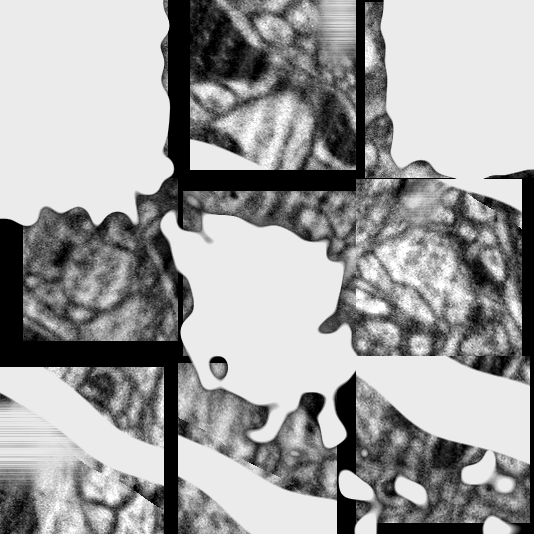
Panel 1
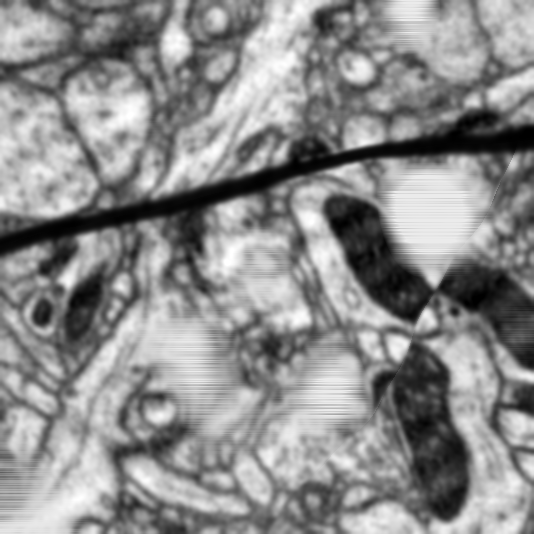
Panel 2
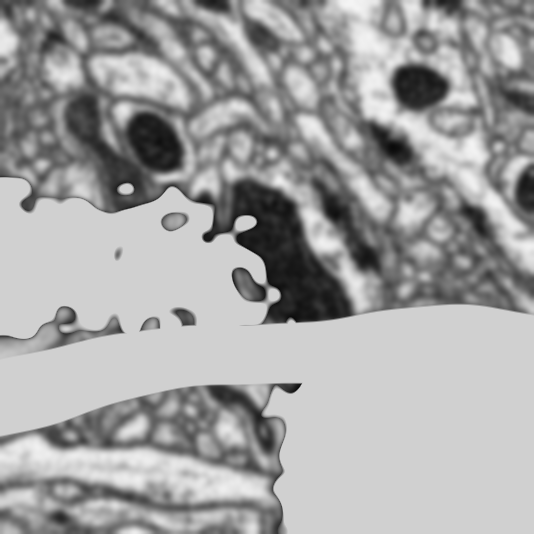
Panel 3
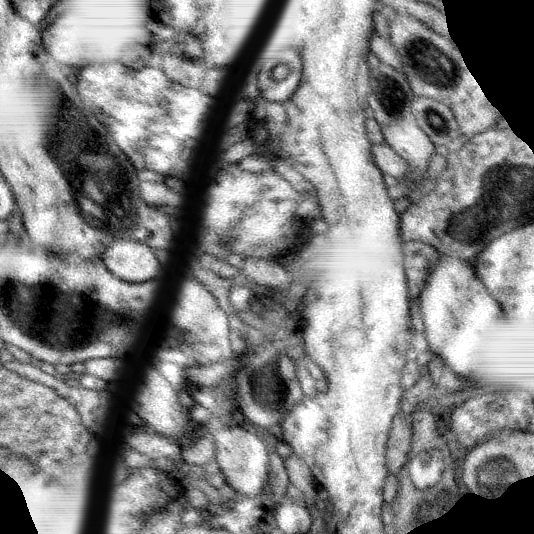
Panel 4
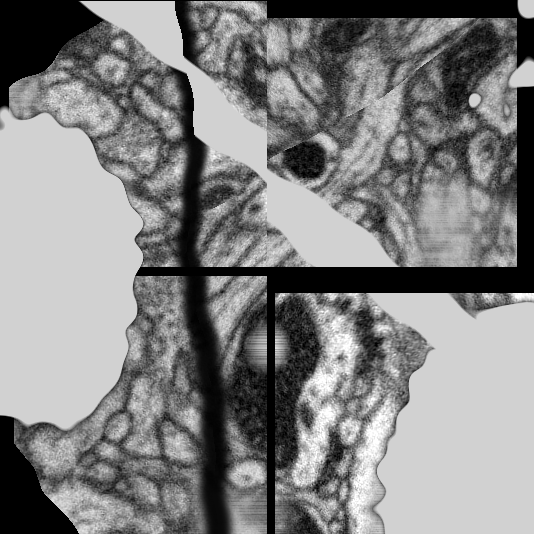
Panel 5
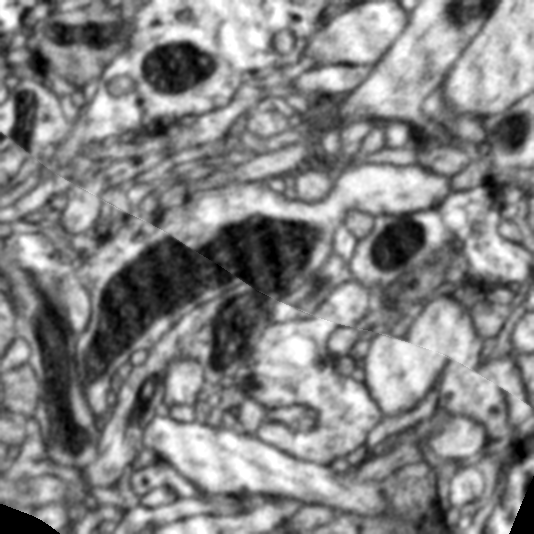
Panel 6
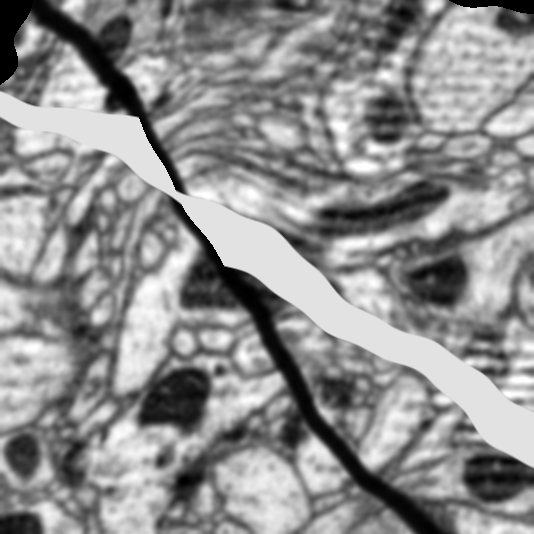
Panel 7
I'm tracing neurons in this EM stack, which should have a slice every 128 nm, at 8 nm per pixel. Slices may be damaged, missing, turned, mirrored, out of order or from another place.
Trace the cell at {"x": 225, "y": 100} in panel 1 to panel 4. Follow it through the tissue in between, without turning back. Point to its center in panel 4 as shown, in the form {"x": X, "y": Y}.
{"x": 132, "y": 260}

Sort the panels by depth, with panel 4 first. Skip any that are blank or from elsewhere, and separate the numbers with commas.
4, 2, 1, 5, 3, 6, 7

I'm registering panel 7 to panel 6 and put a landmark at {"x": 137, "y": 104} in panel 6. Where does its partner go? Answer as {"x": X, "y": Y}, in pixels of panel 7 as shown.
{"x": 150, "y": 83}

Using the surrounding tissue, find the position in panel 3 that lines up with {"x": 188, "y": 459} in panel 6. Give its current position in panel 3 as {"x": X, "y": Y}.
{"x": 202, "y": 492}

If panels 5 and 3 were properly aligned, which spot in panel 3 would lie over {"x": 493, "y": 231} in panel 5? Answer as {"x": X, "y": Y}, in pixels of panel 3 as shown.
{"x": 343, "y": 65}

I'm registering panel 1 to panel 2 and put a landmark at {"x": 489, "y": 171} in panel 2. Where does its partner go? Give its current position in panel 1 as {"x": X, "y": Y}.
{"x": 149, "y": 289}

